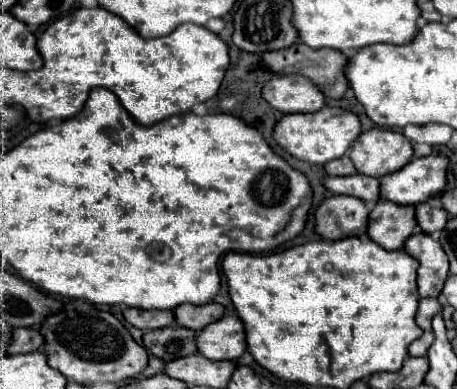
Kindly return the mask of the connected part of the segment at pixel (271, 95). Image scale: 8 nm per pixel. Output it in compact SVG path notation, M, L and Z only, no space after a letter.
M275 74L261 90L261 96L271 108L293 114L293 112L317 112L325 106L325 96L299 74Z

